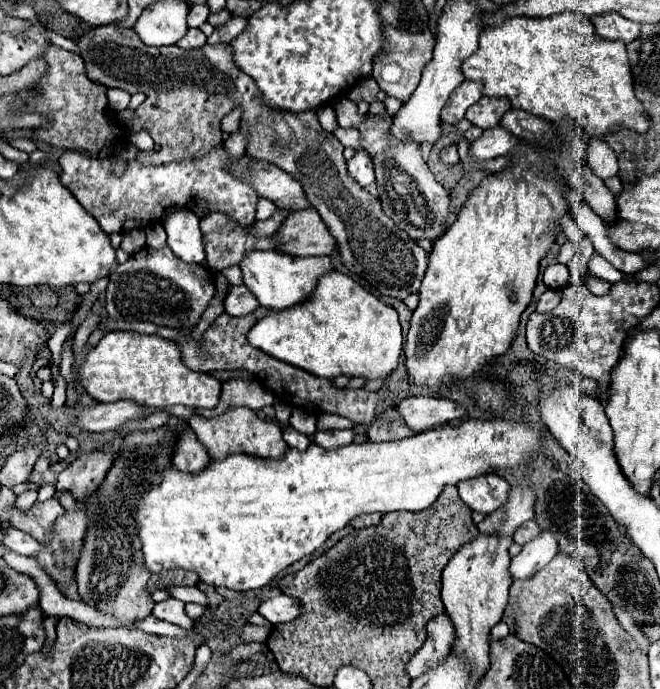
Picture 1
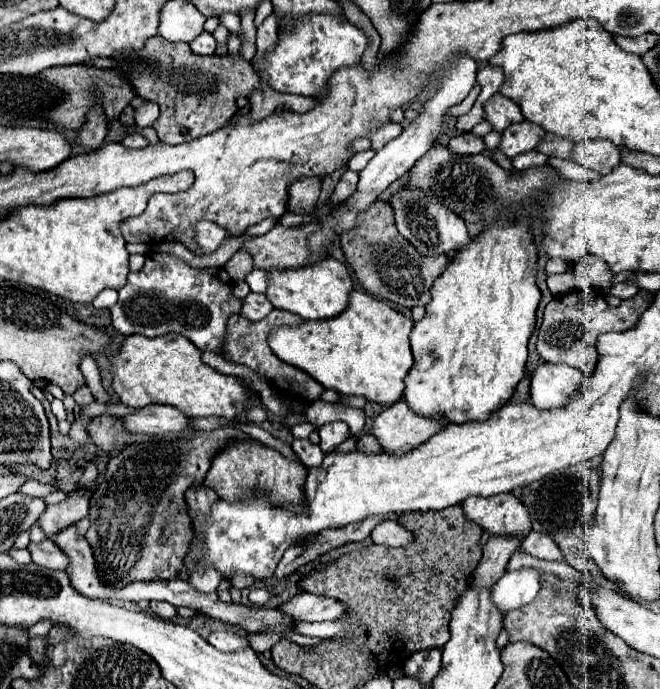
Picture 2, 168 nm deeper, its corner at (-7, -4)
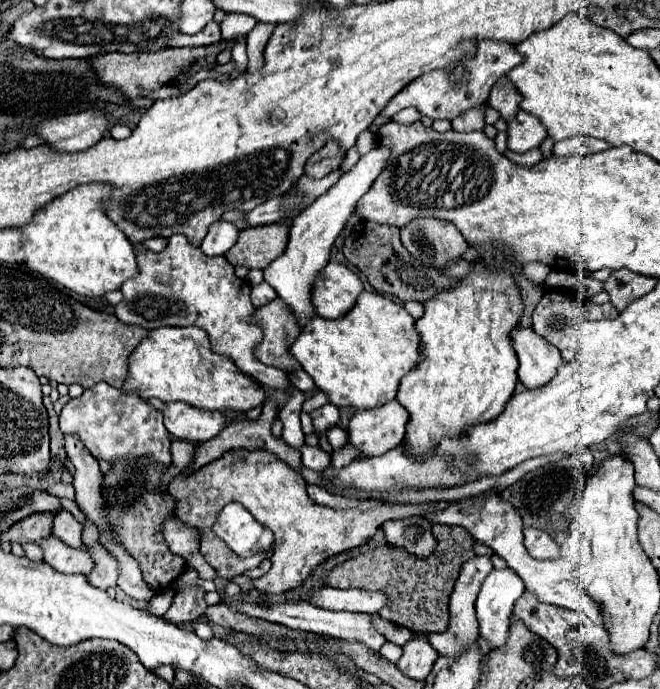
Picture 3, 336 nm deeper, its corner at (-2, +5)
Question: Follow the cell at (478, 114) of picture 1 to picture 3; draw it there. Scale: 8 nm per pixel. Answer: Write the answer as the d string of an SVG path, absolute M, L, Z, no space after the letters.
M501 77L491 89L487 105L497 109L501 113L501 119L511 121L511 119L515 119L515 115L519 111L521 99L523 99L521 93L507 81L507 77Z

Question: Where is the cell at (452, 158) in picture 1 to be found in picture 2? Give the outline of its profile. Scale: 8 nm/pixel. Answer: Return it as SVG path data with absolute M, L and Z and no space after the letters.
M466 132L466 134L460 134L460 136L454 136L450 142L448 142L450 150L452 152L458 152L458 154L480 154L486 144L480 136L474 136L472 132Z

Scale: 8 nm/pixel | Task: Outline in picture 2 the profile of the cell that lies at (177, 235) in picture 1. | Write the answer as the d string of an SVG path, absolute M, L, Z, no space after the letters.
M202 220L202 224L196 226L196 242L198 242L198 250L194 252L196 256L204 256L204 254L212 254L218 250L218 246L228 240L228 232L208 220Z

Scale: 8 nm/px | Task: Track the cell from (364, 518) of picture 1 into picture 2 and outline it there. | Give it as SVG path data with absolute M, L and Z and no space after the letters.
M392 520L380 522L380 524L372 530L370 538L374 540L374 544L384 544L384 546L394 546L394 548L404 546L404 544L408 544L408 542L414 540L410 530L406 530L404 526L400 526L398 522L392 522Z

